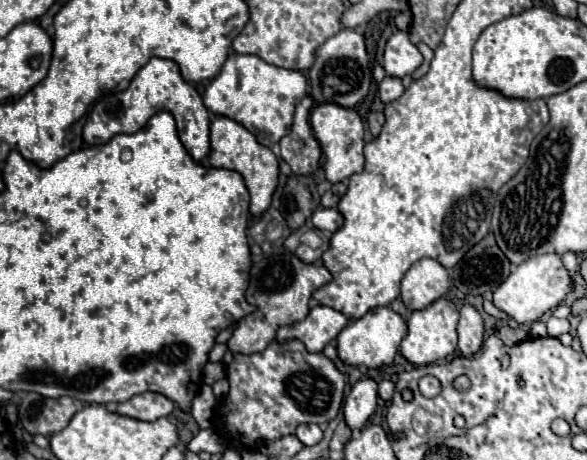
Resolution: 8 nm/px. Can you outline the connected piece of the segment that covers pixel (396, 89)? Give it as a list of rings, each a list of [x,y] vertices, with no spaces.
[[[385,76],[385,78],[381,80],[381,84],[379,84],[381,102],[387,104],[387,102],[397,100],[397,98],[403,94],[403,90],[405,90],[405,88],[403,88],[403,84],[401,84],[399,78],[389,78],[389,76]]]

